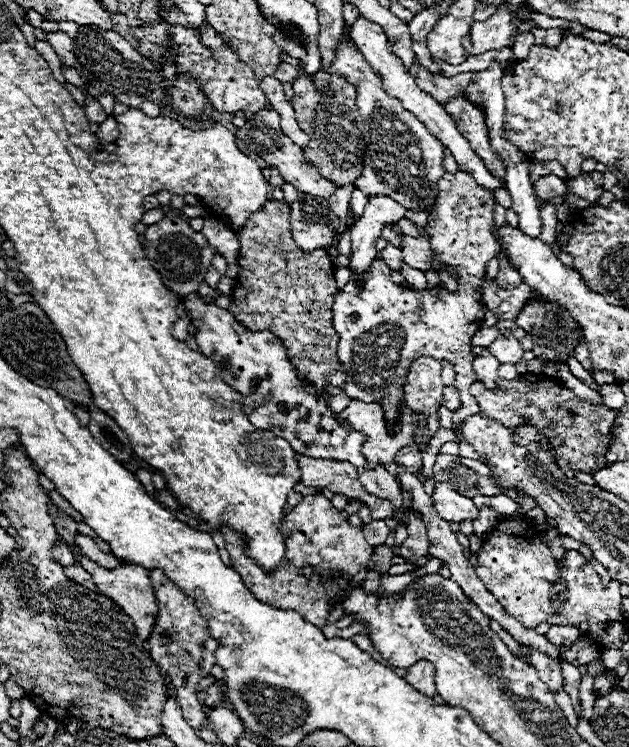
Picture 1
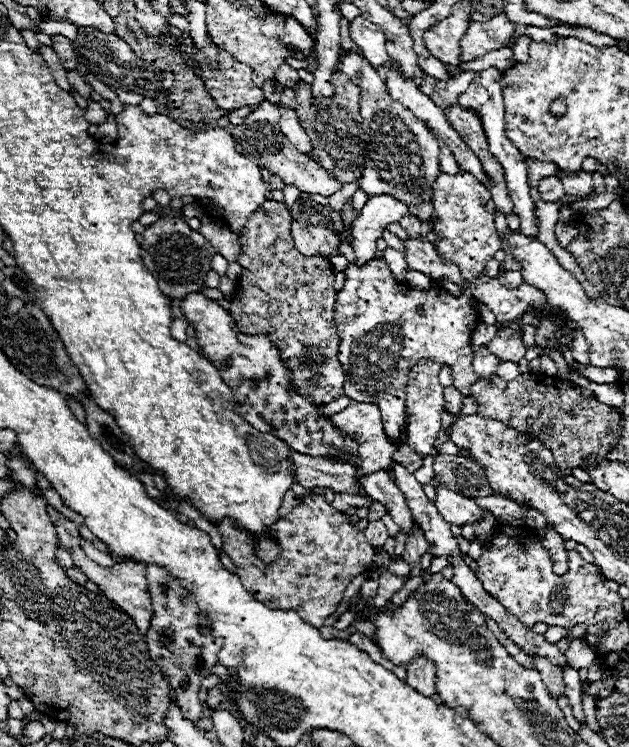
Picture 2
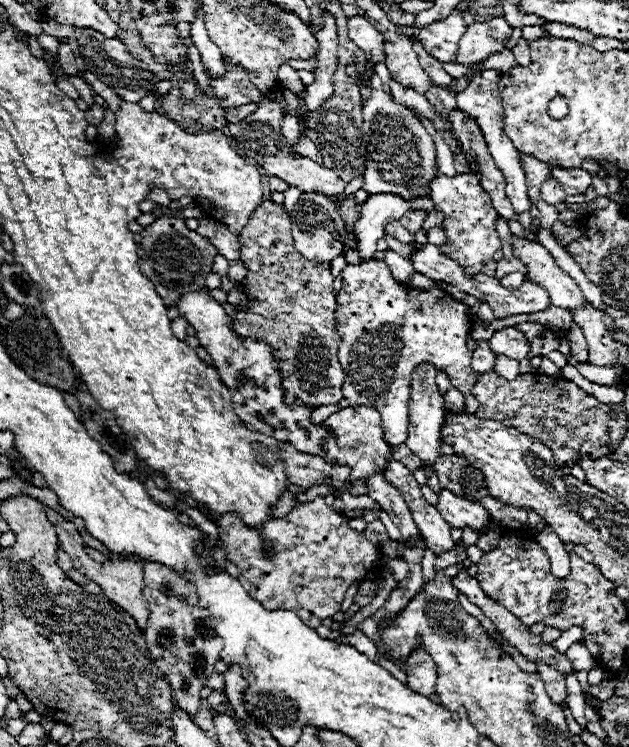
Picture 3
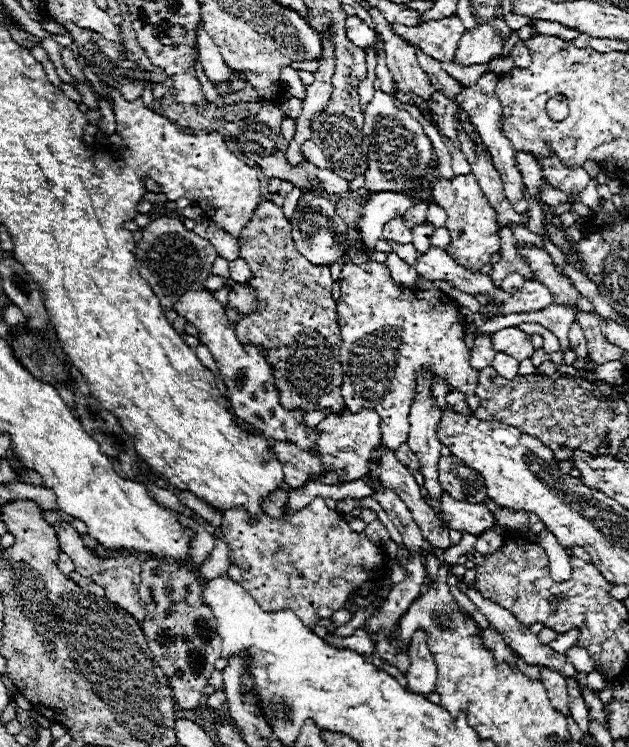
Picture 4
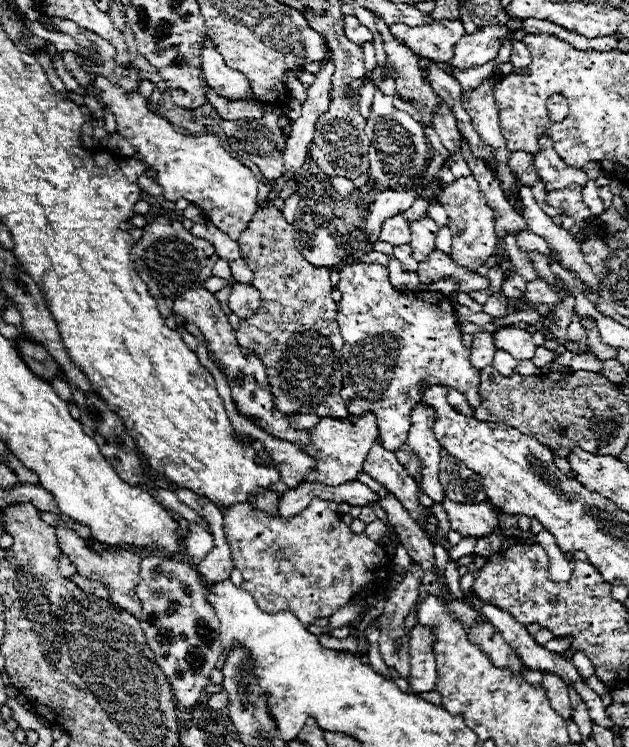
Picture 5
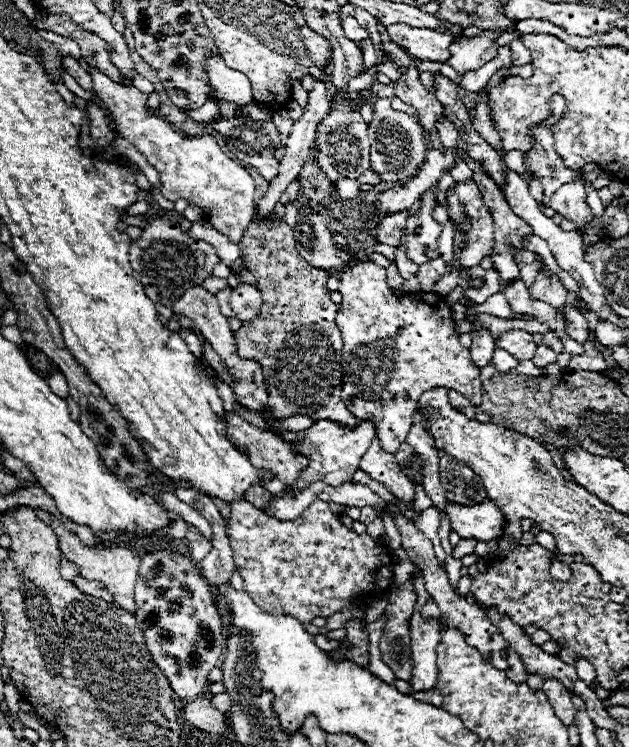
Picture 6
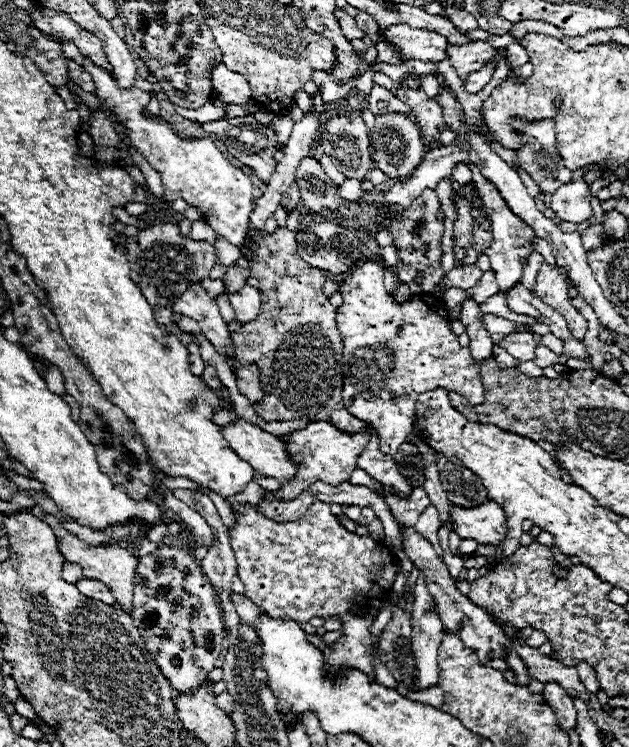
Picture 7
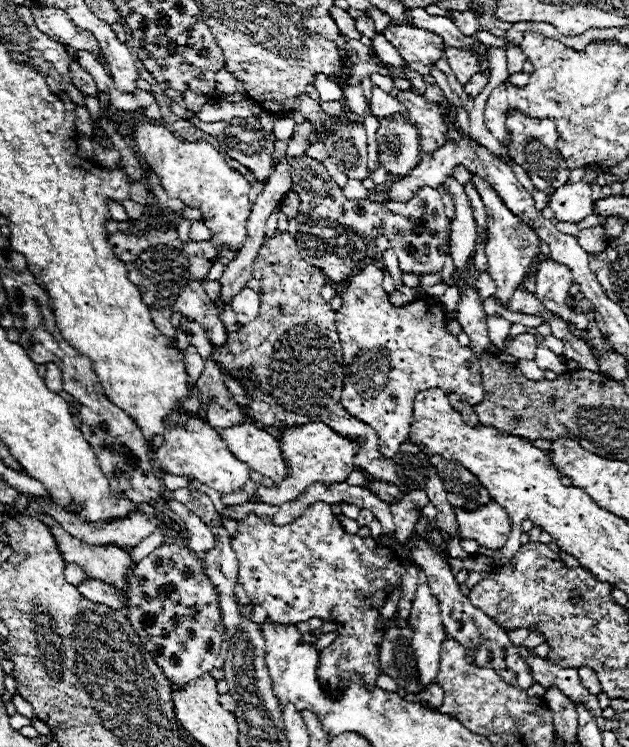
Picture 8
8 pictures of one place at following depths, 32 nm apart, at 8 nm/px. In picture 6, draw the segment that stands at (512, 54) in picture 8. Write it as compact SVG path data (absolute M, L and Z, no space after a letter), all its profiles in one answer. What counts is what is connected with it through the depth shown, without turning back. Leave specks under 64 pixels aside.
M520 40L510 42L510 54L512 54L512 66L530 64L530 52L528 52L528 48Z

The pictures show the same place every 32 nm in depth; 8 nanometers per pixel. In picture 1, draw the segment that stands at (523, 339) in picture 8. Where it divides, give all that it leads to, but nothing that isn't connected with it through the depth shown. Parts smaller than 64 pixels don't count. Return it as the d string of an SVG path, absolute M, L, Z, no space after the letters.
M500 330L496 340L488 346L490 354L496 356L502 364L504 362L520 362L522 360L522 354L524 354L524 348L520 346L520 340L512 336L512 330Z

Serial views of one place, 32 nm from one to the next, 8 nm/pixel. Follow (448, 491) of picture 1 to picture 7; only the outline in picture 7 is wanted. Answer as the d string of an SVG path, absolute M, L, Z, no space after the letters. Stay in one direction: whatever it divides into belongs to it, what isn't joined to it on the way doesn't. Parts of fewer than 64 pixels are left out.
M486 502L476 508L452 506L452 516L460 538L472 538L486 546L500 546L506 538L508 520L496 502Z

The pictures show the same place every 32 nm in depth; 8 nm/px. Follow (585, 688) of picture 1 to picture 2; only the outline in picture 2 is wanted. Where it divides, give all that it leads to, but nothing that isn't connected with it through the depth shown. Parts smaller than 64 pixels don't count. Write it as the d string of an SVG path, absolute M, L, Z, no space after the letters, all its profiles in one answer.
M584 692L584 716L586 716L586 724L592 724L592 720L596 720L596 706L594 706L594 696Z

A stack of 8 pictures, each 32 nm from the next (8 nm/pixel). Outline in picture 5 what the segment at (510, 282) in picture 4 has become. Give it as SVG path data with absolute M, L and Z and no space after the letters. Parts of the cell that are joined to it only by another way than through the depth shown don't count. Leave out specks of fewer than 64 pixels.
M510 276L504 284L502 284L502 292L506 298L514 298L514 300L520 300L524 296L524 290L526 290L526 282L522 276Z

